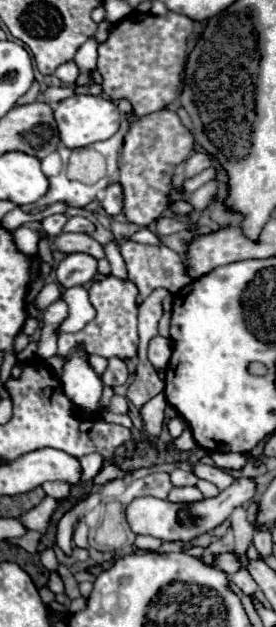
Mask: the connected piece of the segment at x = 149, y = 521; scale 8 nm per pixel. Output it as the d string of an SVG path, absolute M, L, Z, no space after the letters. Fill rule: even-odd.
M240 477L228 489L220 491L218 497L202 499L198 503L170 503L156 497L138 497L126 507L126 519L136 535L150 535L162 541L190 541L218 527L224 519L228 519L234 507L250 505L254 501L254 495L256 495L256 481Z

